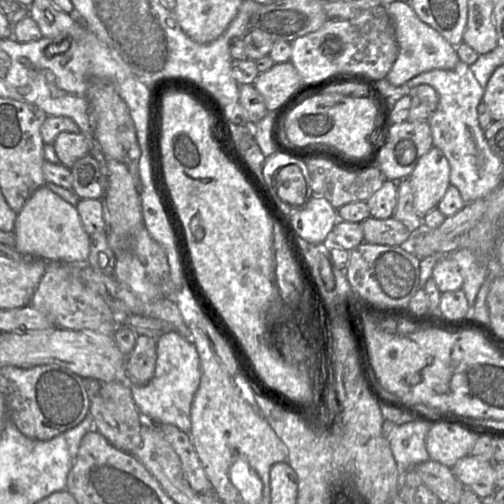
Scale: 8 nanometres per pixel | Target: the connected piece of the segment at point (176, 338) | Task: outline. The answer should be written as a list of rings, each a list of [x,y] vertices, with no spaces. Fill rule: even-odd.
[[[171,331],[156,339],[156,364],[152,379],[144,385],[131,384],[133,401],[146,420],[155,424],[171,424],[181,431],[189,433],[191,430],[191,405],[198,390],[201,379],[201,364],[195,344],[181,336],[177,331]]]

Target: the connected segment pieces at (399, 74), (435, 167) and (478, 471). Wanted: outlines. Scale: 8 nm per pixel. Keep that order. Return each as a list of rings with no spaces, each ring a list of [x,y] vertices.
[[[393,1],[386,5],[393,20],[396,40],[399,46],[398,56],[386,76],[394,86],[403,86],[411,78],[433,69],[453,69],[460,61],[456,47],[451,45],[438,31],[423,22],[410,2]]]
[[[433,146],[408,177],[414,192],[414,210],[423,218],[437,208],[450,186],[450,165],[444,153]]]
[[[468,455],[458,460],[451,470],[455,477],[479,498],[492,497],[496,492],[494,461]]]

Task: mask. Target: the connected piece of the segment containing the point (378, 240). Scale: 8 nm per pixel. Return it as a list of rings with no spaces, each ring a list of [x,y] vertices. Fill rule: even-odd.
[[[369,217],[362,223],[364,242],[387,246],[405,245],[409,238],[418,231],[413,231],[405,224],[390,217],[375,219]]]

